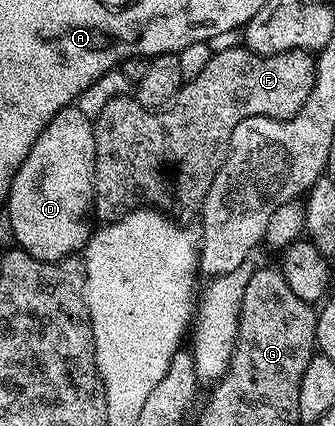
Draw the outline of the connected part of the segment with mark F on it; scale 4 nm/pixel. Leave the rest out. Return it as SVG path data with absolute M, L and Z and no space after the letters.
M238 46L236 48L221 48L217 50L217 53L190 80L188 77L182 83L181 88L175 94L172 104L160 110L144 108L142 104L137 103L136 99L129 94L120 96L119 98L111 98L111 102L107 102L107 106L103 106L103 110L99 110L99 114L93 120L93 133L95 134L93 206L96 219L98 216L98 221L101 222L117 220L120 216L124 216L126 212L142 206L156 206L160 211L168 214L178 222L189 222L192 216L194 219L201 211L201 204L205 200L207 190L211 190L211 182L215 182L215 174L219 174L219 166L223 166L225 155L229 149L229 139L235 130L235 126L239 126L239 122L243 122L243 118L247 118L248 116L270 116L272 120L288 120L289 117L294 116L307 102L316 77L317 62L312 51L296 48L290 52L280 52L279 54L264 56L258 52L252 52L250 48Z

